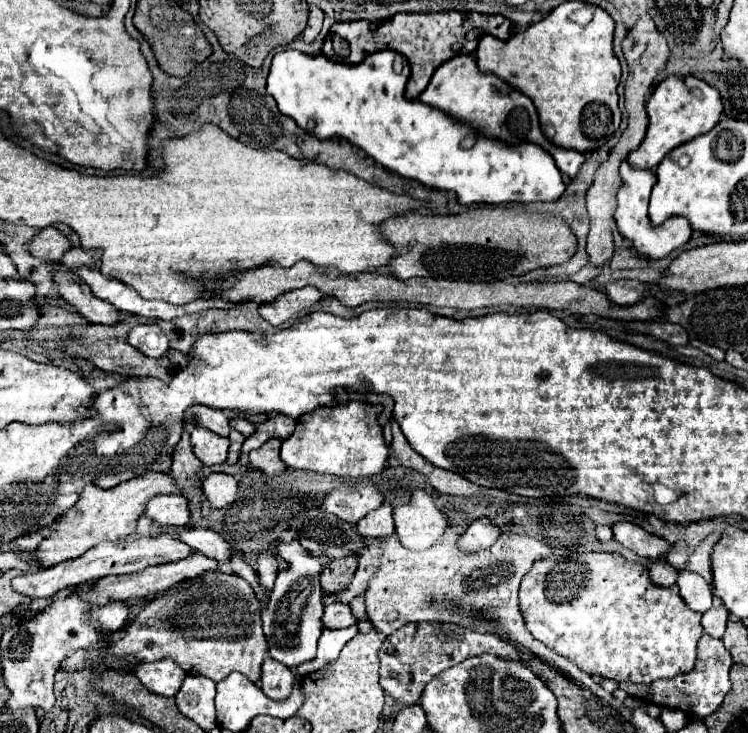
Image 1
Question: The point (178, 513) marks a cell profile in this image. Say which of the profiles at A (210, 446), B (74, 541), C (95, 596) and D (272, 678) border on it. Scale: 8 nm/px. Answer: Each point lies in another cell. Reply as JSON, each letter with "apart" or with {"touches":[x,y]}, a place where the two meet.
{"A":"apart","B":{"touches":[158,495]},"C":"apart","D":"apart"}

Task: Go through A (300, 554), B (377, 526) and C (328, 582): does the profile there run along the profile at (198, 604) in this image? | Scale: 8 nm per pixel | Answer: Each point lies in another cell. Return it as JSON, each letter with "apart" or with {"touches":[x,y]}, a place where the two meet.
{"A":{"touches":[263,632]},"B":"apart","C":"apart"}

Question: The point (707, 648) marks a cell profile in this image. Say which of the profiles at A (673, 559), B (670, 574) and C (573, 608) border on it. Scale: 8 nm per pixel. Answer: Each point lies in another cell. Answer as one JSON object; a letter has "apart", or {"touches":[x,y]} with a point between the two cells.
{"A":"apart","B":"apart","C":{"touches":[672,677]}}

